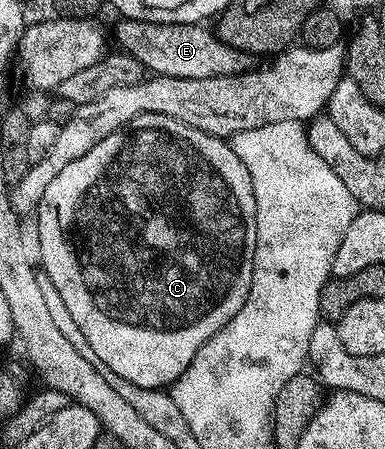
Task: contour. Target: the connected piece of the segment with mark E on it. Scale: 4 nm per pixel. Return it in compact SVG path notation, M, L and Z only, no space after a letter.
M131 17L119 22L117 48L139 61L143 70L159 77L212 79L233 73L245 73L251 68L251 54L228 47L211 30L209 33L205 24L169 25L137 21Z

